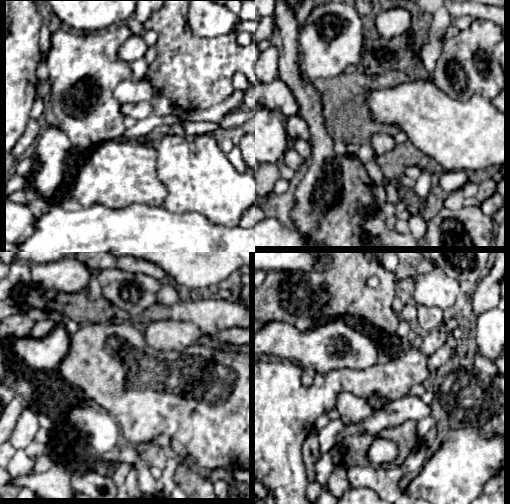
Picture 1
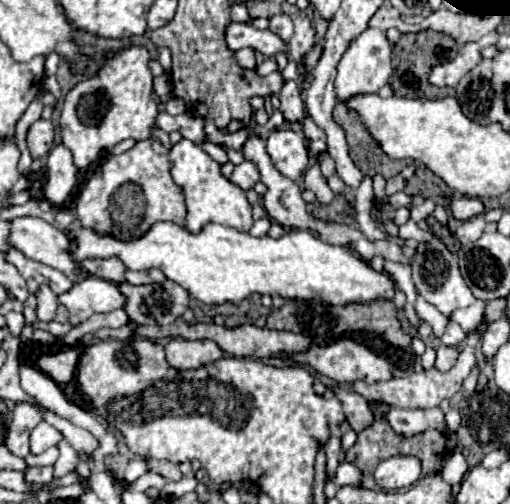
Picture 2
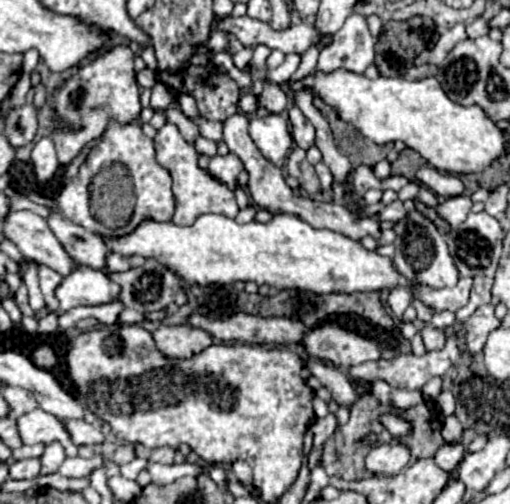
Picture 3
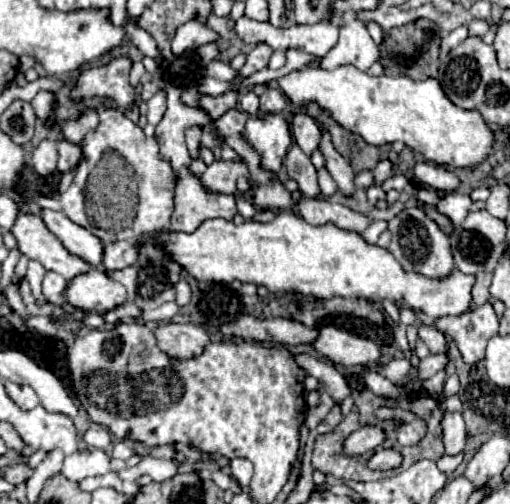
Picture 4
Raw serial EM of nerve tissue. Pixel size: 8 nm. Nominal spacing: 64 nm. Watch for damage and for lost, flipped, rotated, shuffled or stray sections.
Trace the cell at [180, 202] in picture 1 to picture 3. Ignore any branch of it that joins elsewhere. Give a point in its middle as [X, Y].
[196, 192]

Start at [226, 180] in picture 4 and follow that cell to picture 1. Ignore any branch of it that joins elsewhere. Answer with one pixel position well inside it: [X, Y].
[252, 153]

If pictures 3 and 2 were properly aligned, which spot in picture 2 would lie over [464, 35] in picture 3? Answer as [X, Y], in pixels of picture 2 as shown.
[483, 55]

